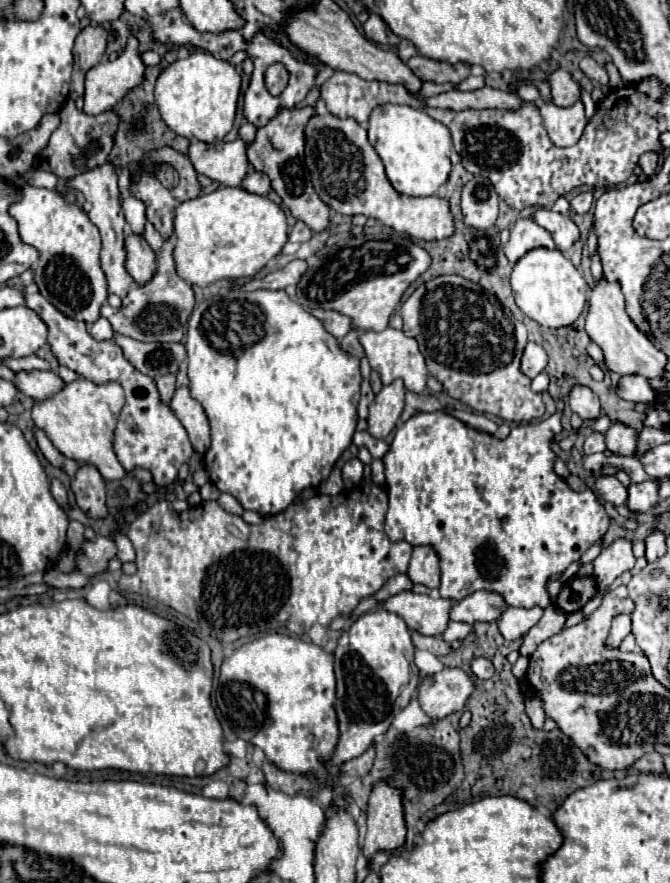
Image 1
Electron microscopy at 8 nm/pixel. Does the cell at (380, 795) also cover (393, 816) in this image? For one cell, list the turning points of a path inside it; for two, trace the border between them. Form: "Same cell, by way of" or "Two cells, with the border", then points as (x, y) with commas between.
Same cell, by way of (384, 808)

